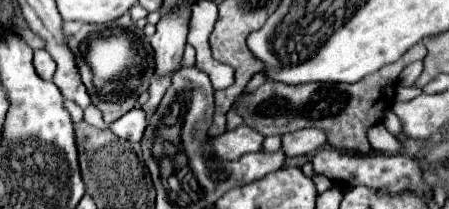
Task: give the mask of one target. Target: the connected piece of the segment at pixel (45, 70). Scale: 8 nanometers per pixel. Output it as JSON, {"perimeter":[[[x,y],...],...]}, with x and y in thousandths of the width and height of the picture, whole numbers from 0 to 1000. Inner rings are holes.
{"perimeter":[[[76,239],[76,325],[89,354],[89,373],[116,383],[120,335],[125,335],[125,297],[116,287],[116,268],[102,239]]]}

